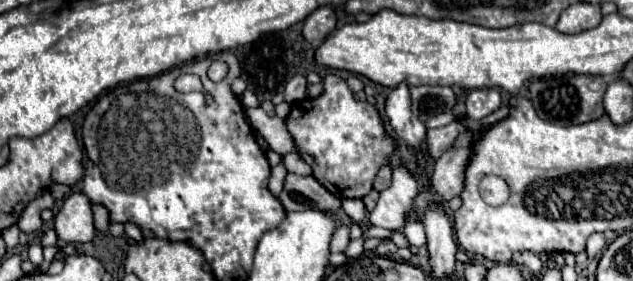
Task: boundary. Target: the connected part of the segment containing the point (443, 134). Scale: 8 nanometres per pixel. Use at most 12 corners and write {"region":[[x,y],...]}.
{"region":[[460,121],[430,129],[428,151],[436,159],[464,131]]}

